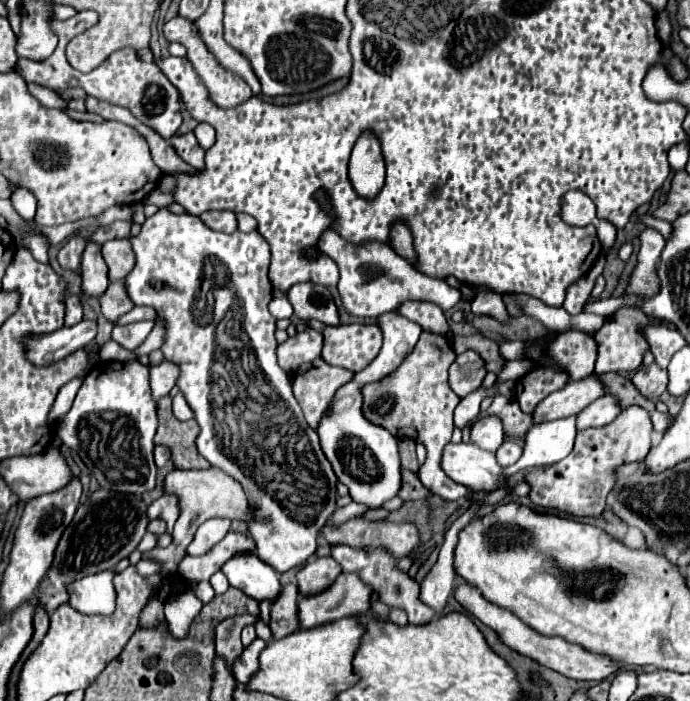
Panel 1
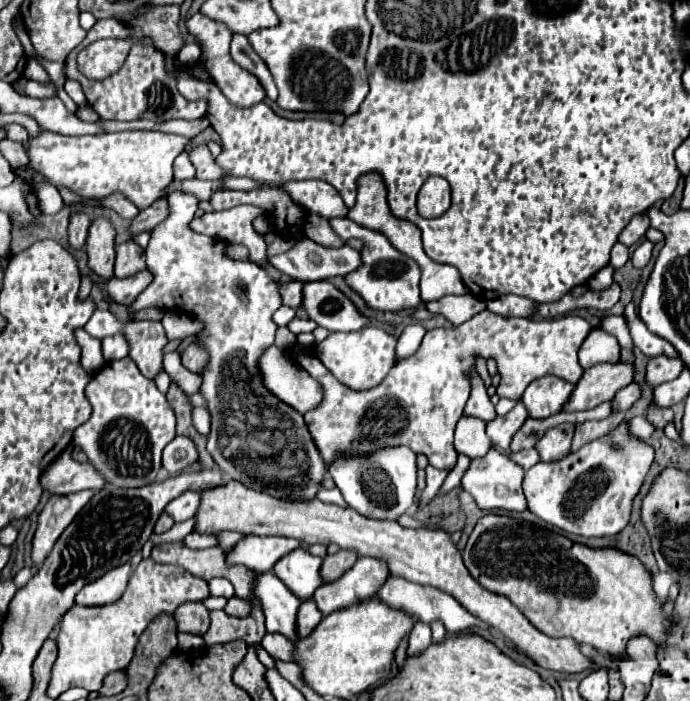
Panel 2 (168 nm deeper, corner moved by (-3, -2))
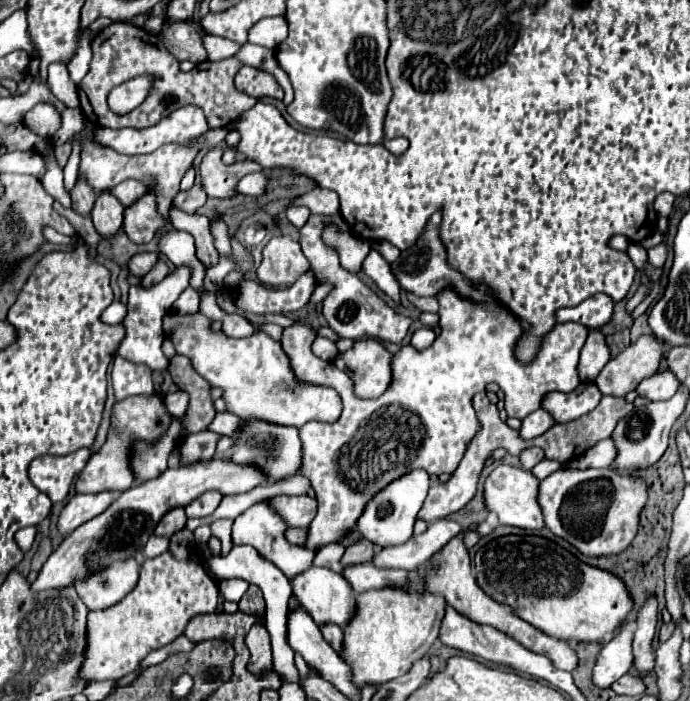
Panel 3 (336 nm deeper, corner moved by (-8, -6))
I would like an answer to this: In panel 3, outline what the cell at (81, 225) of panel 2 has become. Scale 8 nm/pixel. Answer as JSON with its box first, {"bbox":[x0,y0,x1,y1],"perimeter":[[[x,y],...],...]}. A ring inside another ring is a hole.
{"bbox":[70,178,96,216],"perimeter":[[[78,178],[74,190],[70,192],[70,198],[72,198],[72,210],[78,212],[80,216],[88,216],[96,202],[96,194],[90,190],[90,186],[82,178]]]}

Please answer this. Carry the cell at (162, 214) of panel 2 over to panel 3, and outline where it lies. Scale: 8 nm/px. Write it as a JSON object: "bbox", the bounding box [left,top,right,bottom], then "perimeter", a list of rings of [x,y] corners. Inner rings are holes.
{"bbox":[172,184,206,214],"perimeter":[[[196,184],[192,190],[188,190],[188,192],[178,192],[178,196],[174,198],[174,202],[172,202],[172,206],[174,208],[178,208],[178,210],[182,210],[182,212],[186,212],[186,214],[194,214],[204,202],[206,202],[206,192],[202,190],[202,186],[200,184]]]}

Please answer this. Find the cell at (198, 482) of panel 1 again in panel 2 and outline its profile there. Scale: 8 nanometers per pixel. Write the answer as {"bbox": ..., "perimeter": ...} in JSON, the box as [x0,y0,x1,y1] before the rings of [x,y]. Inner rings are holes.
{"bbox":[197,482,591,674],"perimeter":[[[227,482],[221,490],[209,490],[209,494],[201,494],[201,506],[197,512],[197,528],[201,534],[215,534],[223,530],[235,530],[243,534],[255,536],[289,536],[309,544],[339,544],[341,548],[353,548],[359,556],[375,556],[389,564],[393,574],[401,574],[417,584],[435,586],[447,594],[451,594],[461,606],[465,606],[473,616],[481,618],[485,624],[501,632],[509,642],[513,642],[521,652],[535,660],[535,664],[561,672],[573,674],[587,670],[591,662],[581,654],[579,646],[573,638],[549,638],[539,632],[517,606],[513,606],[505,596],[497,596],[481,588],[469,574],[463,564],[463,558],[451,540],[451,536],[443,530],[409,530],[399,526],[397,522],[377,522],[369,518],[361,518],[353,508],[339,508],[333,504],[325,504],[317,498],[313,500],[279,500],[269,496],[267,492],[245,488],[239,482]]]}

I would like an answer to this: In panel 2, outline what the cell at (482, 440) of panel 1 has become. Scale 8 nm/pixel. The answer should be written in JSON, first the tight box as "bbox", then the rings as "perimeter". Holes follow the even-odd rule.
{"bbox":[487,402,529,450],"perimeter":[[[517,402],[515,408],[507,416],[497,416],[495,422],[489,422],[487,436],[493,440],[493,444],[501,446],[503,450],[509,448],[513,434],[523,426],[523,422],[529,418],[527,408],[523,402]]]}

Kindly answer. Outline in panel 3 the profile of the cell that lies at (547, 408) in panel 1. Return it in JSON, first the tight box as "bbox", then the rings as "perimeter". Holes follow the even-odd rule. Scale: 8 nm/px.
{"bbox":[594,336,662,396],"perimeter":[[[642,336],[638,342],[630,344],[624,352],[612,358],[594,384],[604,396],[626,396],[644,378],[656,374],[662,358],[662,342],[654,336]]]}

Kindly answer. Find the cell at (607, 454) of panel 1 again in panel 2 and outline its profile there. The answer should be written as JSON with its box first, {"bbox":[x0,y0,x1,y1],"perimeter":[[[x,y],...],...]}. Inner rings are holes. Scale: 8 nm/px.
{"bbox":[523,422,653,538],"perimeter":[[[625,422],[595,442],[585,444],[579,452],[557,462],[539,462],[523,480],[523,492],[529,510],[541,520],[585,538],[615,536],[631,518],[633,500],[653,462],[653,448],[643,440],[629,436]]]}

